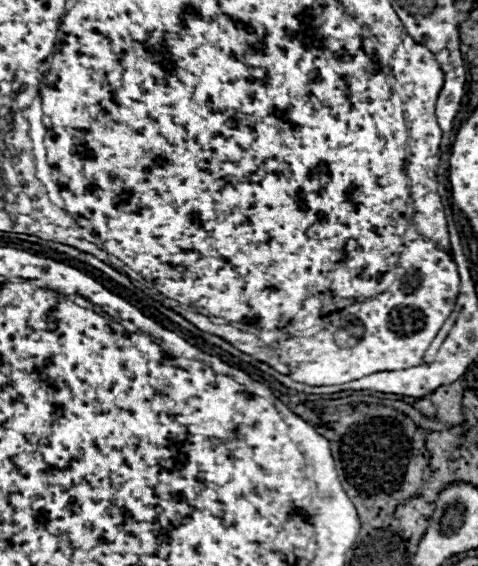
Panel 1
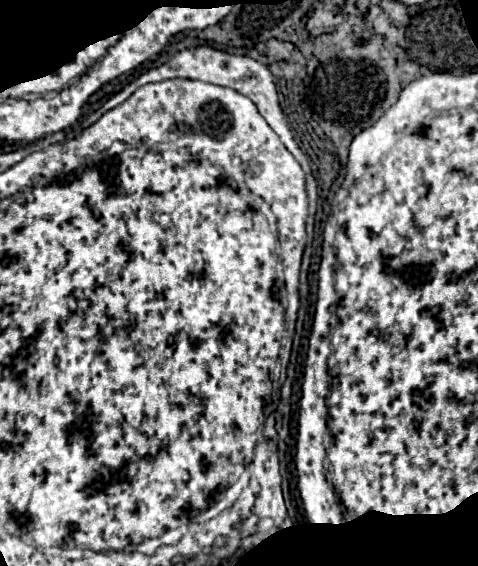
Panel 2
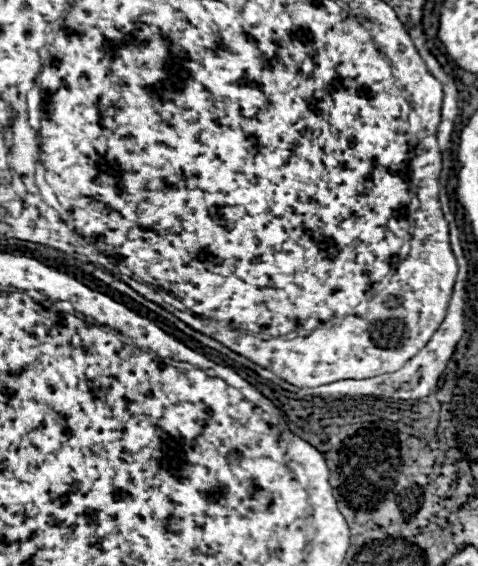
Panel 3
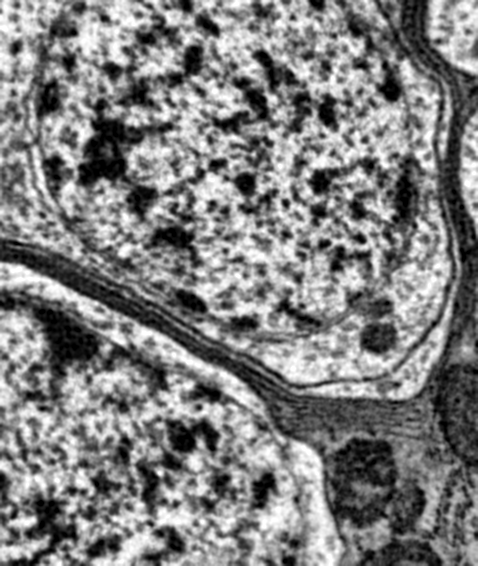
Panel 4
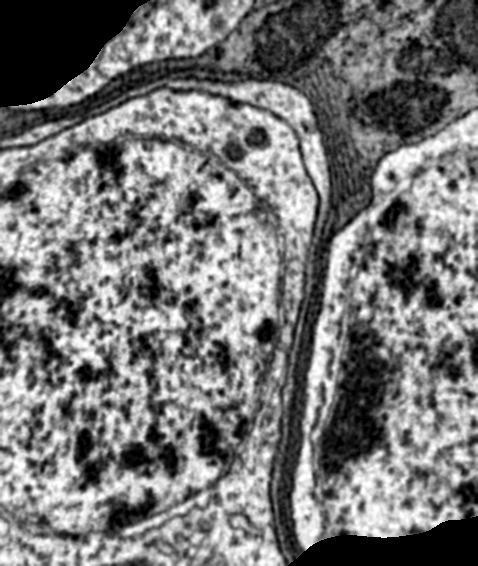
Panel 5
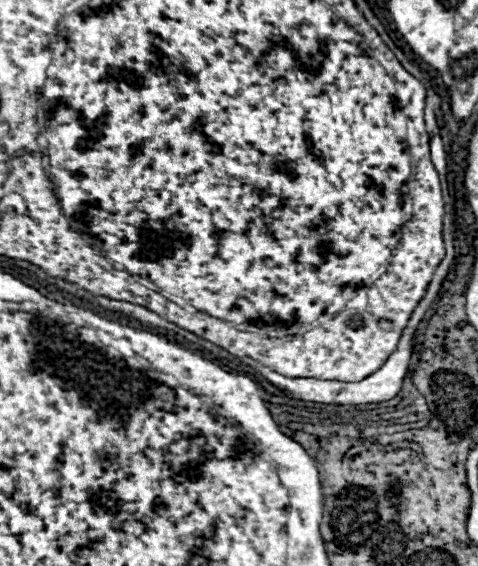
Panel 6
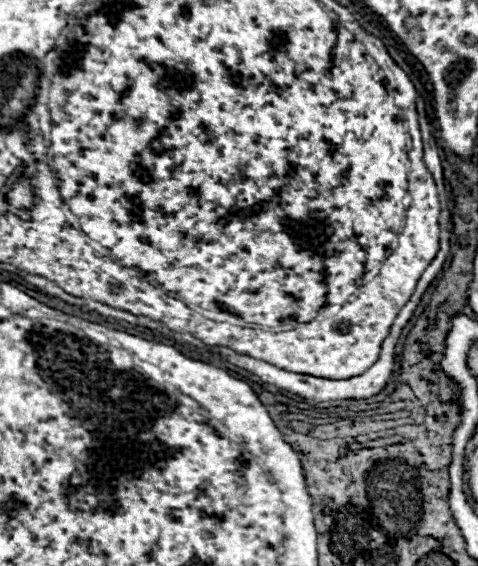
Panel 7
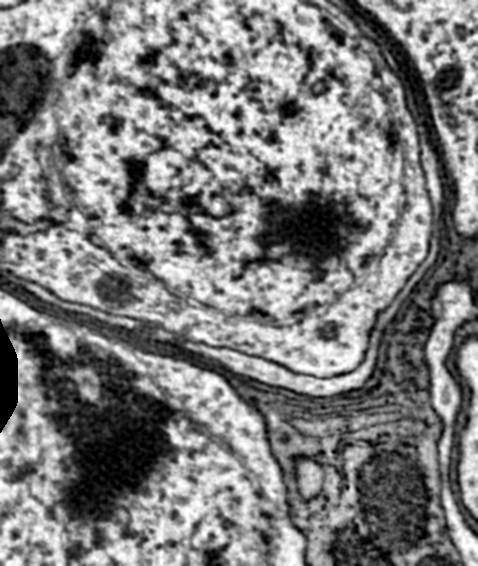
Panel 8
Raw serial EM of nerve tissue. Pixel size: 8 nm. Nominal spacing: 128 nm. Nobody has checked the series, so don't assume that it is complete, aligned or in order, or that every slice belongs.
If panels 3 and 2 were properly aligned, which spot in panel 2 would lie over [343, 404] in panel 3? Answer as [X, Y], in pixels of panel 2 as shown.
[308, 139]

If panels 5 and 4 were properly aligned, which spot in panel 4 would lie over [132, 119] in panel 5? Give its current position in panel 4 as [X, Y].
[427, 228]

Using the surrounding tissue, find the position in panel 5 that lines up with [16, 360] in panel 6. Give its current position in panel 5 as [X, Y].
[377, 474]

